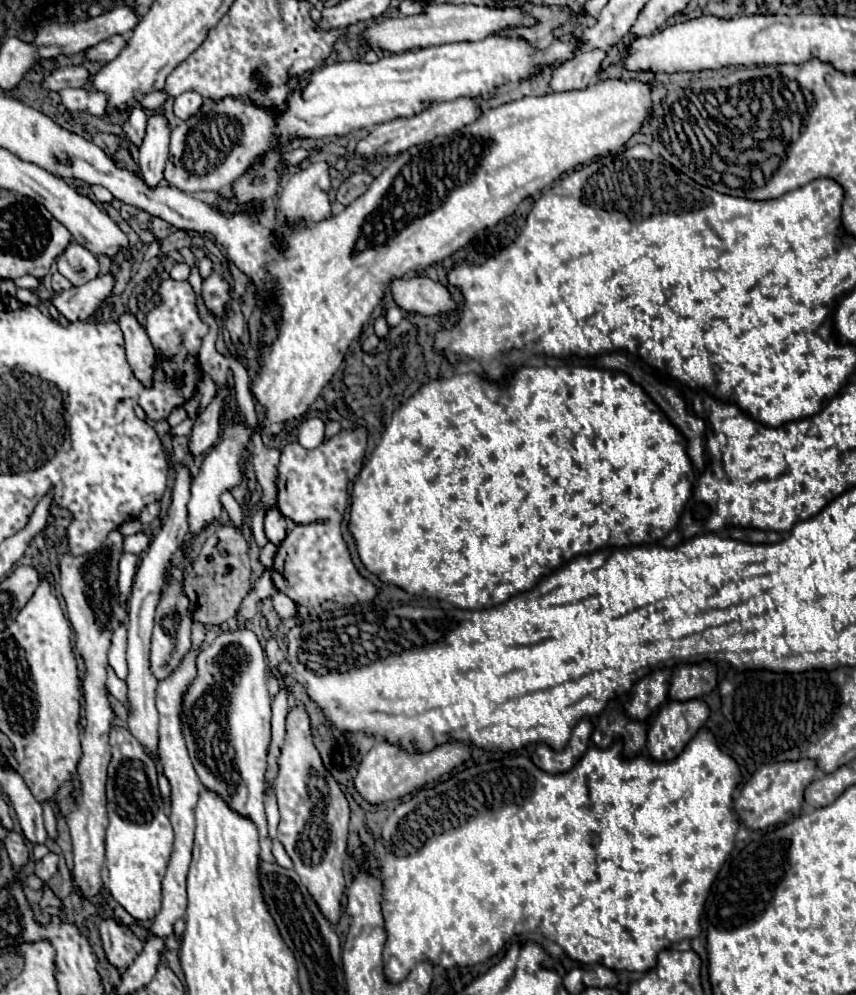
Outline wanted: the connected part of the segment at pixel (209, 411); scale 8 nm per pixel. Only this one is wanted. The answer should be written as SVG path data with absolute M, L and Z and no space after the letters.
M229 387L219 389L213 403L197 417L187 441L187 449L193 457L203 455L207 449L211 449L219 441L219 413L227 399L229 399Z

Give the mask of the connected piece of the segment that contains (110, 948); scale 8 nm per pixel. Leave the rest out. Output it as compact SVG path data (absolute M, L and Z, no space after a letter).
M105 919L101 925L103 925L101 941L103 941L103 949L107 953L107 959L117 969L123 971L135 959L137 951L141 951L141 941L115 919Z

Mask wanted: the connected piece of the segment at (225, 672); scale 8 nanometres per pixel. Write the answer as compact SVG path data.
M229 629L221 633L211 645L203 647L195 663L197 663L197 677L183 693L183 705L181 705L183 737L191 763L203 787L217 793L231 811L255 823L255 827L259 829L259 845L261 845L259 855L263 861L273 861L271 841L267 835L265 807L263 807L263 791L265 791L263 775L267 769L267 749L271 743L271 697L267 691L265 653L255 633L251 633L249 629L241 629L241 631Z

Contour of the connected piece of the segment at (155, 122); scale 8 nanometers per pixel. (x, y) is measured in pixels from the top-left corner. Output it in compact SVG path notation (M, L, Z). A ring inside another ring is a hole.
M155 111L147 119L147 133L139 147L141 177L155 187L163 179L163 169L169 153L169 121L161 111Z

